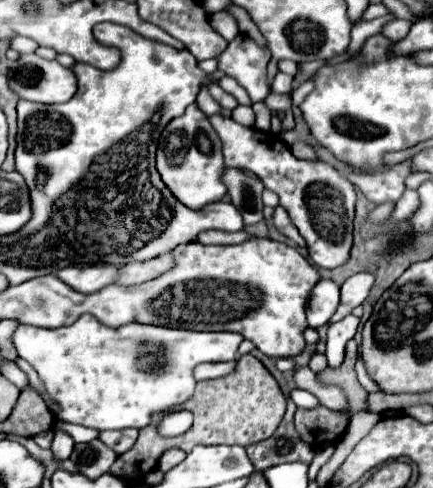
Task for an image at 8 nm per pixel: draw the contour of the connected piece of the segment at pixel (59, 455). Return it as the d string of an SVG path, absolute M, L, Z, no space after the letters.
M56 431L54 441L52 441L52 447L50 447L52 453L54 453L54 459L56 459L56 461L68 459L70 453L72 453L72 445L74 445L74 441L72 441L72 437L70 437L68 433Z

